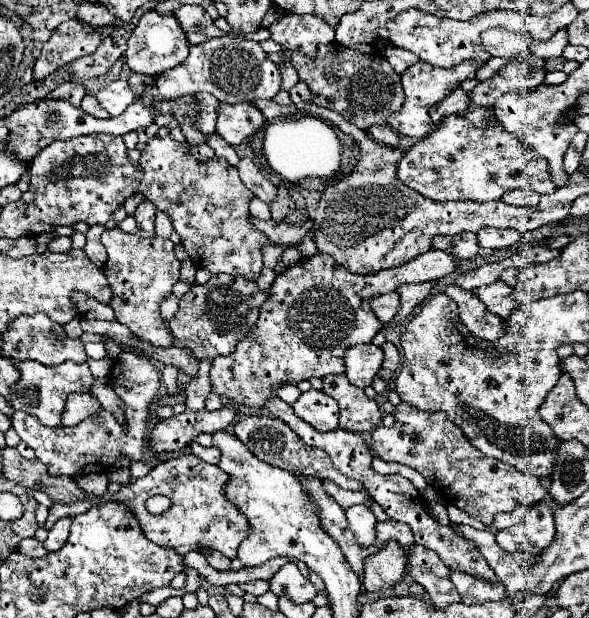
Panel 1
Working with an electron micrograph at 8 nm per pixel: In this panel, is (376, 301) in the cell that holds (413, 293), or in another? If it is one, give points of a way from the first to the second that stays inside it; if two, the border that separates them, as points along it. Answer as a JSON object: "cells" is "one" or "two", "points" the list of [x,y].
{"cells":"two","points":[[382,323],[390,322],[390,319],[393,319],[398,314],[400,308],[400,298],[397,294],[397,291]]}

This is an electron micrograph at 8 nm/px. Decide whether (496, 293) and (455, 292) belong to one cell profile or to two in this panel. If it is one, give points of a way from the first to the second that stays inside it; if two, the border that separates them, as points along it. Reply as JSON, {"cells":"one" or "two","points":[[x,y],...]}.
{"cells":"two","points":[[473,291],[485,303],[486,309],[489,310],[490,313],[496,314],[498,317],[501,317],[503,322]]}

